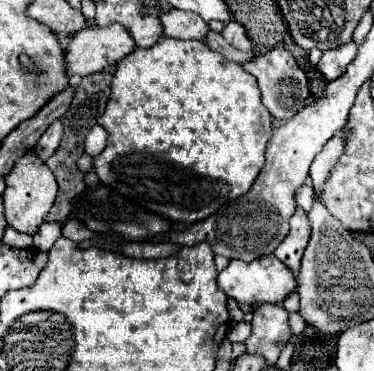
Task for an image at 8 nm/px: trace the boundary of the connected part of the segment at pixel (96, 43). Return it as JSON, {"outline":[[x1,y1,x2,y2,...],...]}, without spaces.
{"outline":[[120,25,110,27,86,27,72,35,66,47,66,73,72,75,92,75,108,65,118,63,122,57,134,51,134,41,120,29]]}

